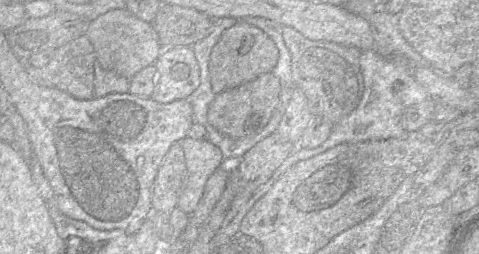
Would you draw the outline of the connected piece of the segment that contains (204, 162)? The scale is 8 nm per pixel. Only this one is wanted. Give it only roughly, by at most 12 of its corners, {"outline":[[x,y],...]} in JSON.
{"outline":[[183,140],[186,175],[178,207],[191,215],[223,166],[211,140]]}

